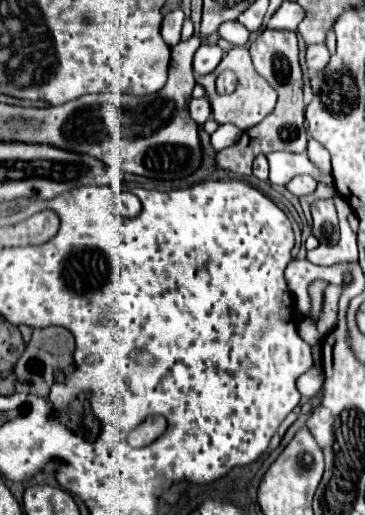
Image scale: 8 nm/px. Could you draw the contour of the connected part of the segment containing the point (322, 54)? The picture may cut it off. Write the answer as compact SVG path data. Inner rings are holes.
M325 44L307 46L307 66L309 70L321 70L329 62L329 50Z

